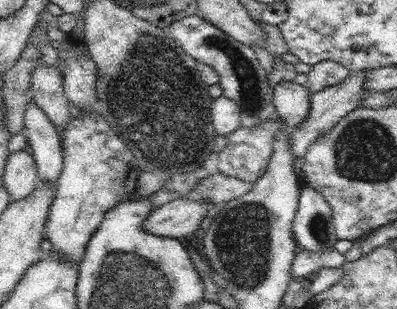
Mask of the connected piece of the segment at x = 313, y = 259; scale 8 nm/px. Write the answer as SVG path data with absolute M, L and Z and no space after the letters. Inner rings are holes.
M335 247L322 251L299 249L292 264L292 275L294 278L307 276L319 268L341 267L345 261L345 255L339 253Z

